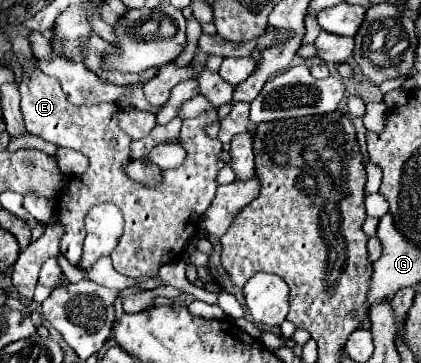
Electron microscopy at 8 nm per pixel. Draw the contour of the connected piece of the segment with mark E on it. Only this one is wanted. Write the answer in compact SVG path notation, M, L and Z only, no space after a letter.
M33 68L33 72L29 72L29 76L25 76L23 70L23 80L21 80L21 114L25 120L25 128L27 132L45 138L47 142L59 144L63 148L73 148L79 152L85 152L85 156L89 156L89 168L85 174L75 176L67 182L67 186L63 188L61 196L57 198L57 208L55 214L57 218L63 222L65 226L65 236L61 240L61 254L65 254L65 258L71 264L77 264L81 260L81 246L83 246L83 238L86 236L85 228L83 228L83 218L89 212L91 206L101 204L101 202L113 202L125 218L125 228L123 228L123 236L119 240L111 260L113 260L113 268L125 276L153 276L157 274L157 270L175 260L177 256L183 254L187 240L195 234L197 230L197 220L199 216L209 208L211 200L215 198L215 188L217 188L217 172L225 166L225 162L221 160L221 142L215 138L205 136L203 128L207 124L211 124L213 120L217 120L217 112L207 112L201 114L199 118L191 118L191 120L183 120L181 126L181 146L187 150L187 158L179 168L167 170L163 172L163 182L157 188L145 188L139 182L129 180L123 174L123 166L129 162L129 144L131 138L119 130L117 126L117 106L113 102L109 104L99 104L99 106L77 106L77 104L69 104L69 100L65 98L61 84L57 78L51 78L47 74L43 74L39 68Z

